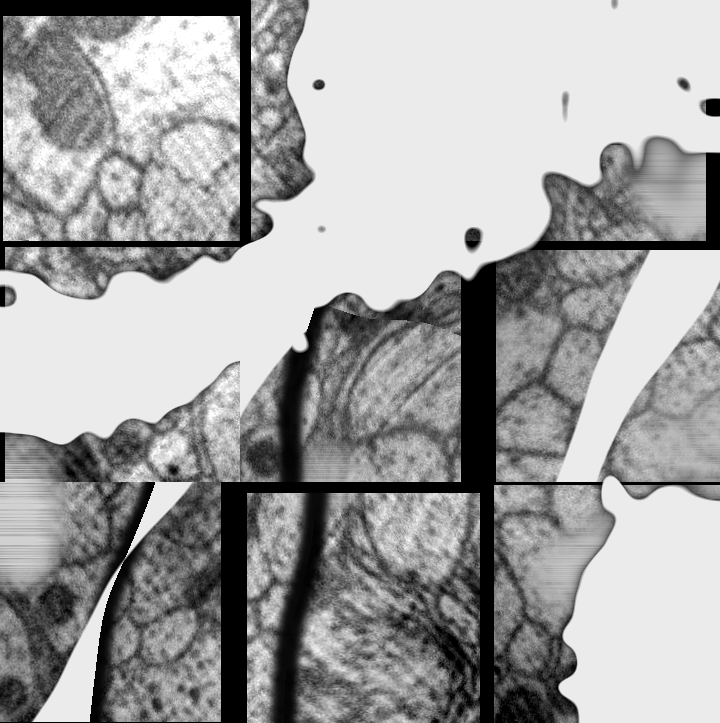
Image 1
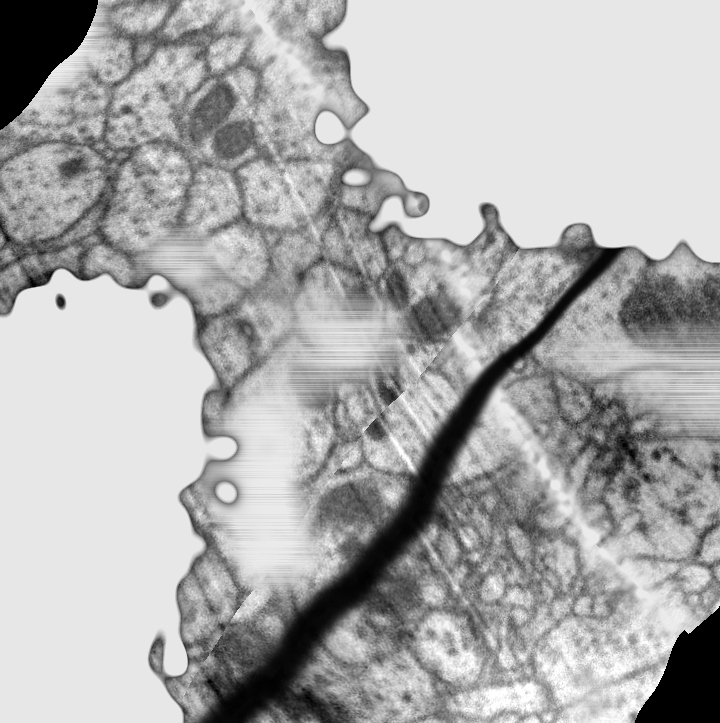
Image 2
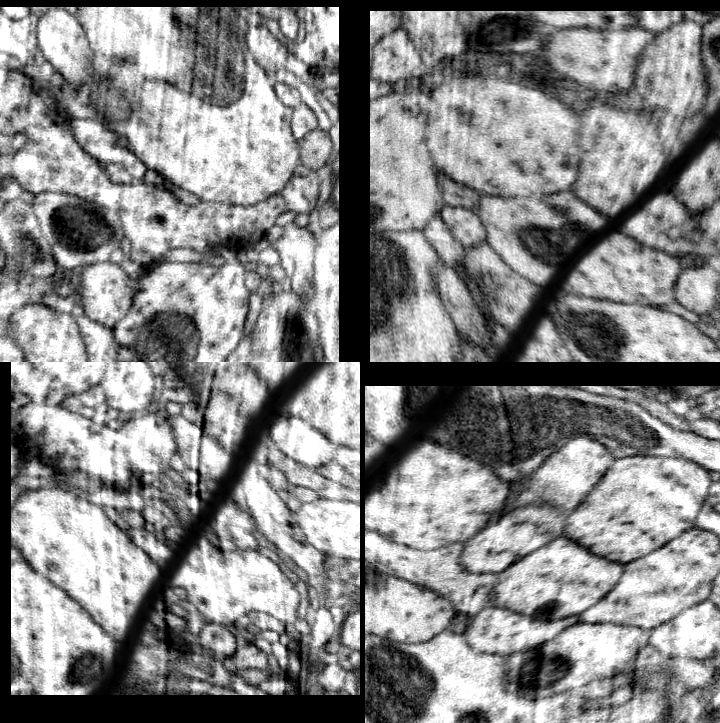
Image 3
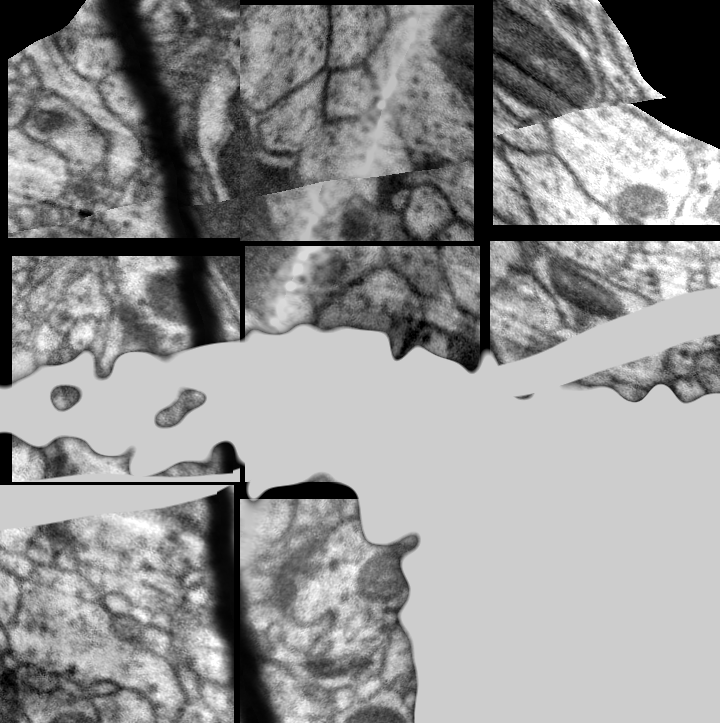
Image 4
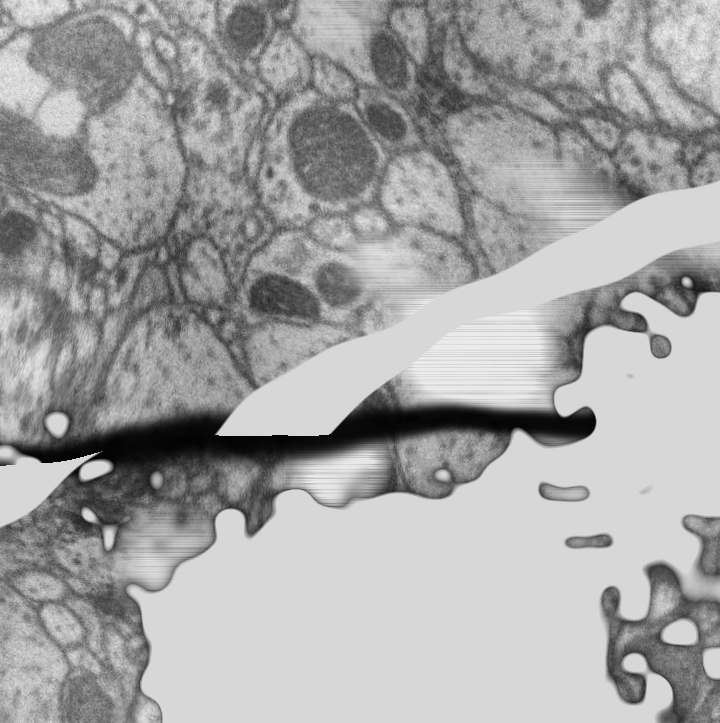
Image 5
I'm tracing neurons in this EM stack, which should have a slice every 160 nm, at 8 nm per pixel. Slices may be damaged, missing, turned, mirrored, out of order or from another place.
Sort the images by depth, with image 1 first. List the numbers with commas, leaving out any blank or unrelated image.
1, 4, 3, 2, 5

